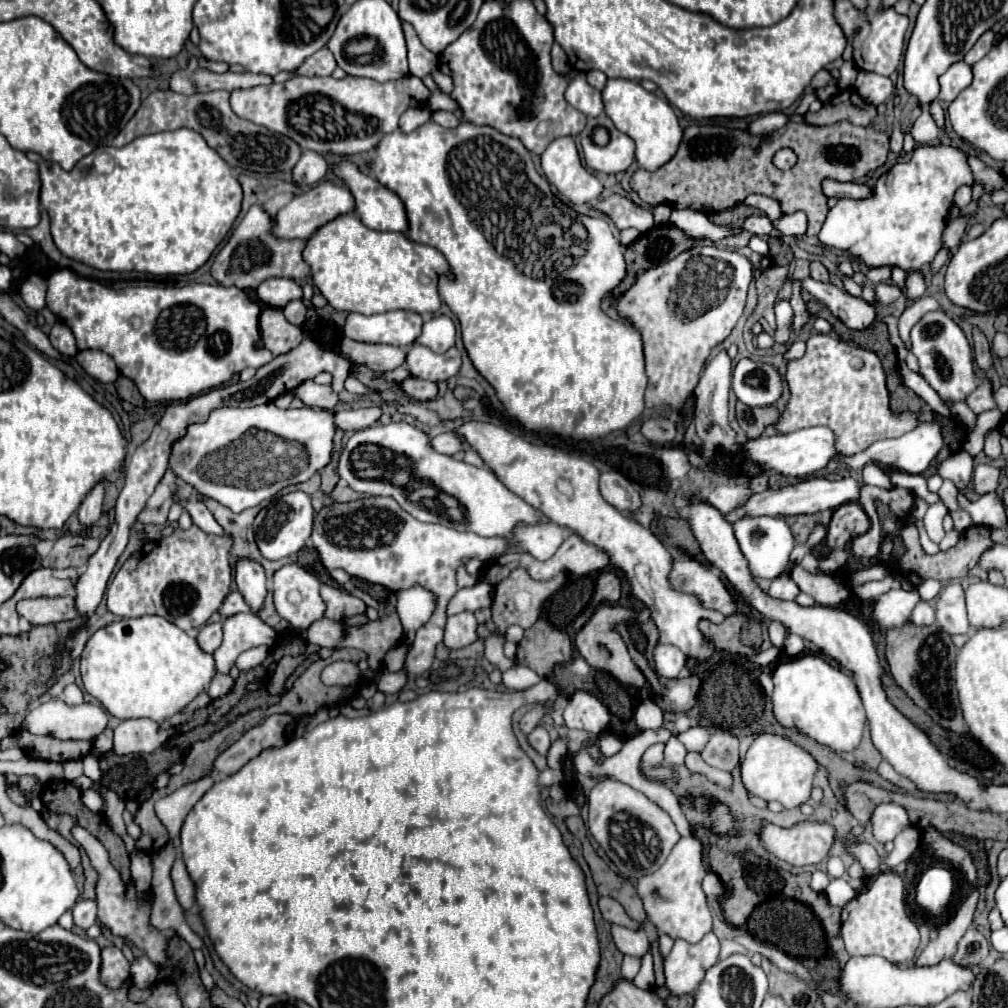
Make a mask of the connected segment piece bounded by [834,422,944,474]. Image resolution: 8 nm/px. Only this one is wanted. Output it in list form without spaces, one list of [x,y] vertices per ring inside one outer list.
[[[930,422],[930,424],[918,424],[912,432],[900,436],[900,438],[892,438],[892,440],[878,440],[874,442],[870,448],[866,448],[864,452],[858,452],[854,456],[846,456],[846,454],[836,454],[836,462],[840,464],[846,464],[848,468],[852,470],[860,470],[864,468],[868,462],[876,462],[876,464],[882,464],[886,466],[888,470],[900,470],[900,472],[906,472],[906,474],[922,474],[932,458],[938,454],[938,450],[942,448],[942,434],[940,434],[940,426],[936,422]]]

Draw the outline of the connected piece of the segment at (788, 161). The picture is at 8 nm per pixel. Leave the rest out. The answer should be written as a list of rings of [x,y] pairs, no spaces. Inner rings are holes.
[[[780,148],[776,154],[774,154],[774,166],[780,168],[780,170],[788,170],[796,164],[796,154],[794,150],[790,148]]]

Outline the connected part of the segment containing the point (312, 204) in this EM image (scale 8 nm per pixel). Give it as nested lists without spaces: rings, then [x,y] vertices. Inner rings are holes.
[[[320,182],[314,188],[310,188],[308,192],[296,196],[290,204],[286,204],[284,208],[280,208],[274,214],[272,234],[282,240],[296,240],[296,238],[308,240],[316,228],[320,228],[328,220],[336,218],[338,214],[346,214],[350,210],[354,210],[354,198],[346,186],[336,186],[332,182]]]

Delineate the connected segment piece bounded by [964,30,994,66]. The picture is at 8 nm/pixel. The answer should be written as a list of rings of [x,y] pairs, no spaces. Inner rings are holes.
[[[990,30],[990,32],[984,32],[984,34],[980,36],[980,40],[974,44],[974,48],[964,56],[964,62],[970,64],[970,66],[974,66],[976,62],[980,62],[980,60],[990,52],[992,42],[994,42],[994,32],[992,32],[992,30]]]

